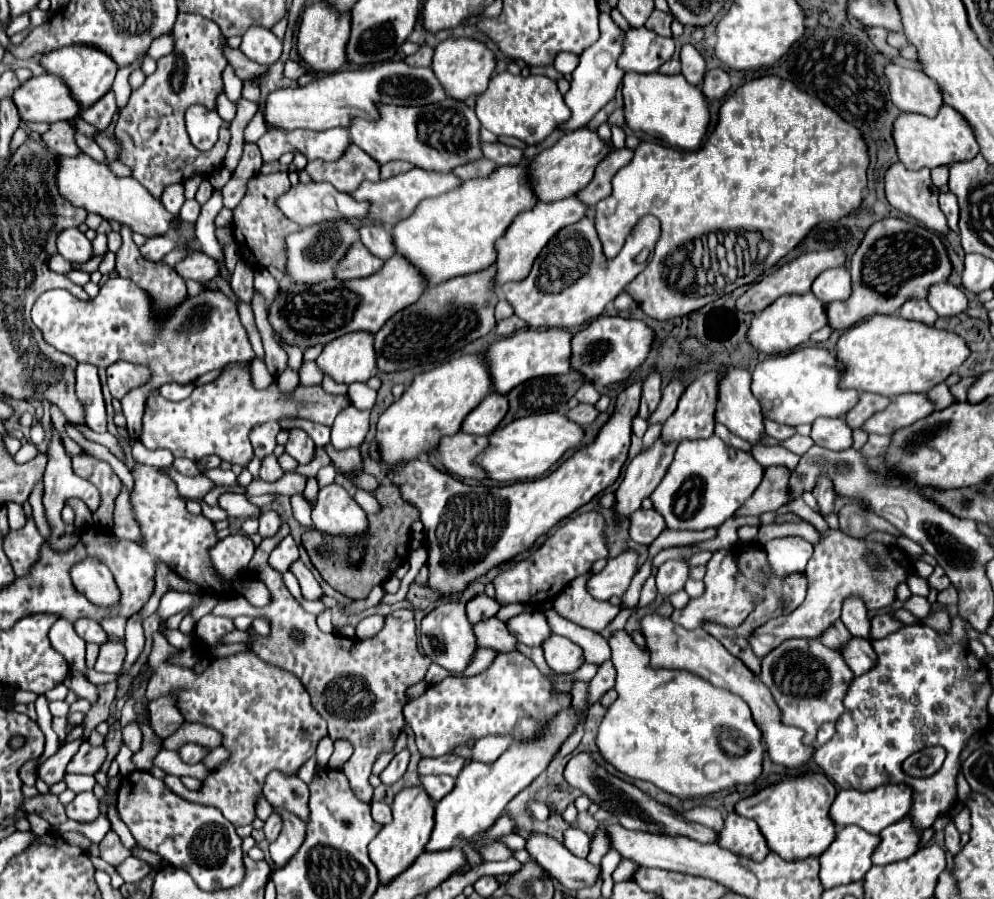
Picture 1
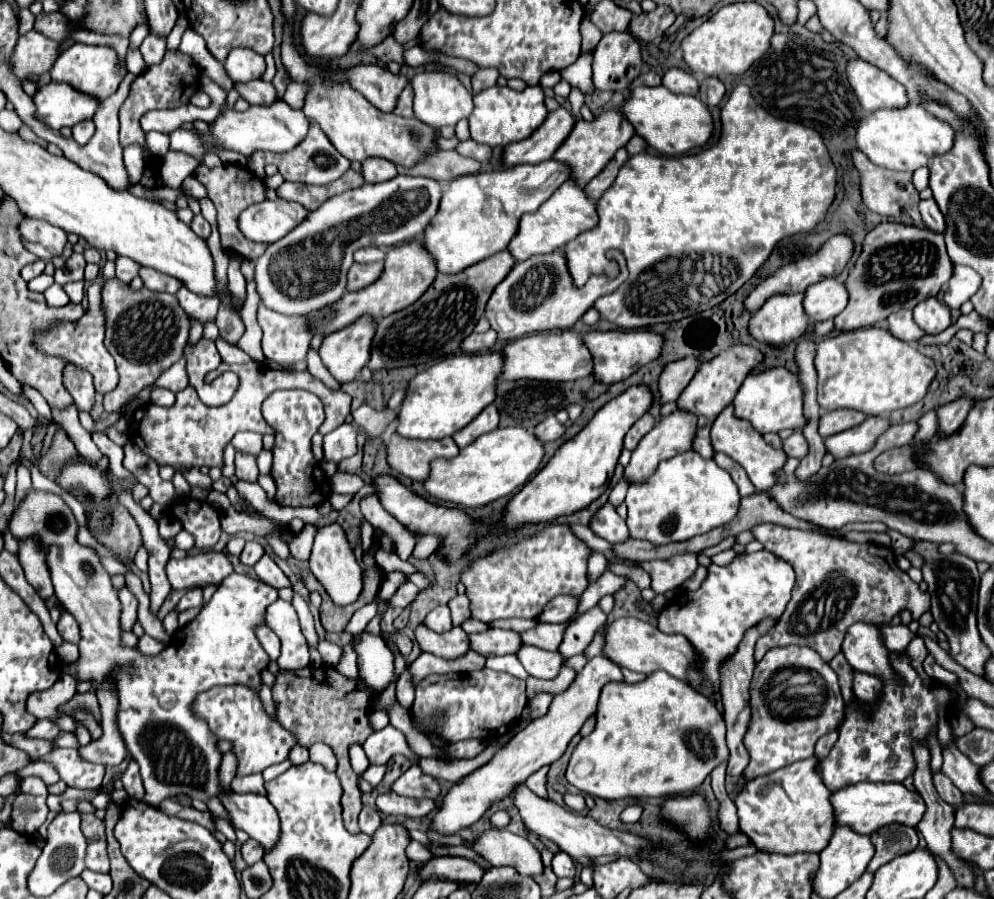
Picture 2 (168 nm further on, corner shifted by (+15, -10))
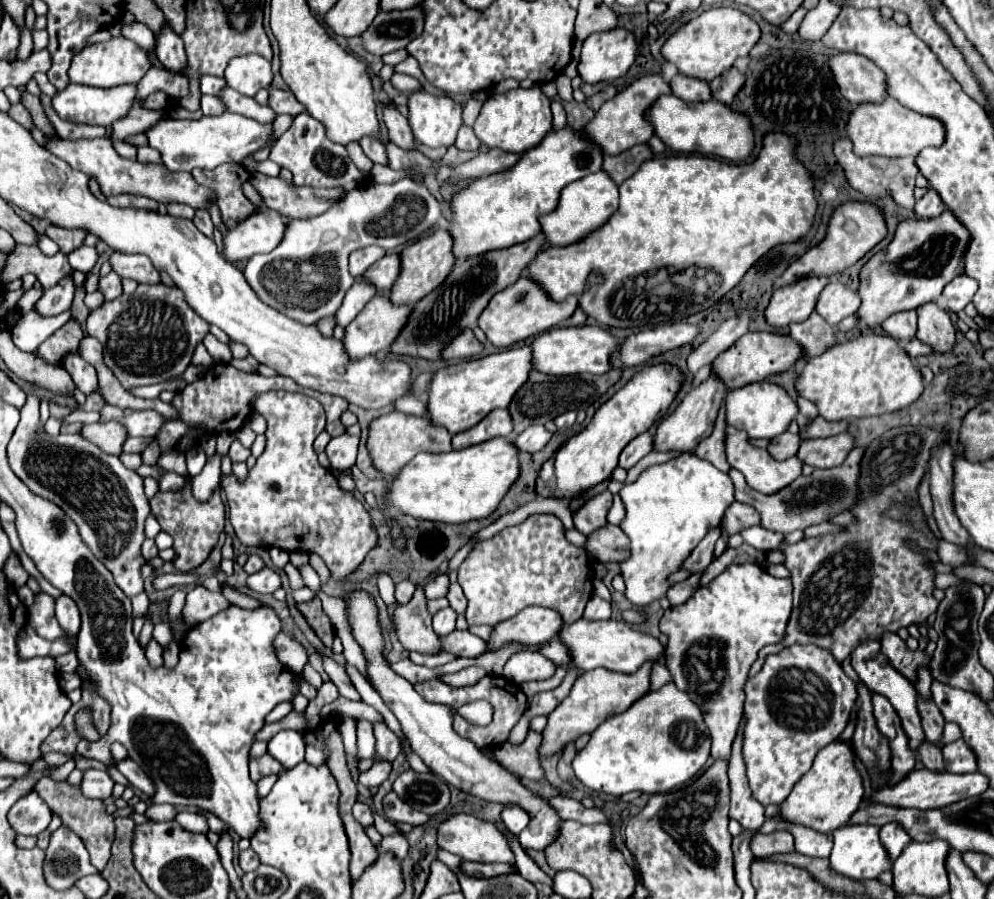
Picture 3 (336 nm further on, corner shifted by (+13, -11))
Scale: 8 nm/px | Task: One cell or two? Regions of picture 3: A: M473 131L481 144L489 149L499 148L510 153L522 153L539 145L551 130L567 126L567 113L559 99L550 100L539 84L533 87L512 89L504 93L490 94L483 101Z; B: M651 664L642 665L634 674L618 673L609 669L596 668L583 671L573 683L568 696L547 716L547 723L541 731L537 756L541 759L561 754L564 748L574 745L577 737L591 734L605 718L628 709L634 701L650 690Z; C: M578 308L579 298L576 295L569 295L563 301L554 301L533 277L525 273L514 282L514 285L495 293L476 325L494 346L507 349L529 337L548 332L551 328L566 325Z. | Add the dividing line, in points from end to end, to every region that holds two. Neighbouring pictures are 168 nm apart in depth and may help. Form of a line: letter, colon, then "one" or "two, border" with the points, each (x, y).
A: two, border (551, 100), (551, 115), (552, 129)
B: one
C: one

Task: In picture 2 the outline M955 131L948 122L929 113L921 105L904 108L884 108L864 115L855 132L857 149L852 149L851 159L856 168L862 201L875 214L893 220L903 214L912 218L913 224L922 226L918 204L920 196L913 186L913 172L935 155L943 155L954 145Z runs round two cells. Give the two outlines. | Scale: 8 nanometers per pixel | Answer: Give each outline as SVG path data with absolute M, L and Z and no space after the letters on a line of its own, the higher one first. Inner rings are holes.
M906 105L904 108L884 108L864 115L855 132L857 149L860 149L877 166L888 168L889 171L915 172L916 169L927 167L927 163L935 155L943 155L954 145L955 131L948 122L929 113L921 105Z
M852 149L851 159L858 173L862 201L871 212L890 220L908 214L914 225L922 226L923 220L918 210L920 196L918 196L919 193L913 186L912 172L889 171L888 168L877 166L860 149Z

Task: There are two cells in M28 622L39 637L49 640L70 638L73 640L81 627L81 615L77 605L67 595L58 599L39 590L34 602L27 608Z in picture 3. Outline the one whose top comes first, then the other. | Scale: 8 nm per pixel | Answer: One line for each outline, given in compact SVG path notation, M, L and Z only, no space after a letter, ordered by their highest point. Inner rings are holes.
M39 590L34 596L34 602L30 608L27 608L28 622L34 628L34 632L39 637L49 640L59 638L70 638L73 640L75 637L63 632L60 628L58 620L55 616L55 605L57 599L51 597L48 593Z
M67 595L58 597L55 605L55 616L63 632L76 637L81 627L81 615L77 605Z

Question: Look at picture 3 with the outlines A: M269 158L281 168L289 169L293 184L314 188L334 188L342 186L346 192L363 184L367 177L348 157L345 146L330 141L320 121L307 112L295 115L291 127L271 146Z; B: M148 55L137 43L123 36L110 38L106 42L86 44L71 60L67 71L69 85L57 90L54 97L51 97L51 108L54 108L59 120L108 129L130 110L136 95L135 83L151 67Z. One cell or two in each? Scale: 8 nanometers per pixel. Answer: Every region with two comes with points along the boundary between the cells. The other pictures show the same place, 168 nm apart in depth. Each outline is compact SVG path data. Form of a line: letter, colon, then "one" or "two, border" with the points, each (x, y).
A: one
B: two, border (69, 83), (76, 82), (99, 87), (134, 84)

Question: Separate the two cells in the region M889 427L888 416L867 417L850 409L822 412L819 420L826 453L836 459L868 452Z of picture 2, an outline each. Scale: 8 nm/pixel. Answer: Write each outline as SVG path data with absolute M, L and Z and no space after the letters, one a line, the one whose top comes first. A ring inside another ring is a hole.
M839 409L831 412L822 412L819 420L819 434L822 439L838 432L844 432L850 428L855 428L866 420L867 416L862 412L850 409Z
M888 416L867 417L855 428L838 432L823 439L826 453L836 459L868 452L885 430L891 427Z

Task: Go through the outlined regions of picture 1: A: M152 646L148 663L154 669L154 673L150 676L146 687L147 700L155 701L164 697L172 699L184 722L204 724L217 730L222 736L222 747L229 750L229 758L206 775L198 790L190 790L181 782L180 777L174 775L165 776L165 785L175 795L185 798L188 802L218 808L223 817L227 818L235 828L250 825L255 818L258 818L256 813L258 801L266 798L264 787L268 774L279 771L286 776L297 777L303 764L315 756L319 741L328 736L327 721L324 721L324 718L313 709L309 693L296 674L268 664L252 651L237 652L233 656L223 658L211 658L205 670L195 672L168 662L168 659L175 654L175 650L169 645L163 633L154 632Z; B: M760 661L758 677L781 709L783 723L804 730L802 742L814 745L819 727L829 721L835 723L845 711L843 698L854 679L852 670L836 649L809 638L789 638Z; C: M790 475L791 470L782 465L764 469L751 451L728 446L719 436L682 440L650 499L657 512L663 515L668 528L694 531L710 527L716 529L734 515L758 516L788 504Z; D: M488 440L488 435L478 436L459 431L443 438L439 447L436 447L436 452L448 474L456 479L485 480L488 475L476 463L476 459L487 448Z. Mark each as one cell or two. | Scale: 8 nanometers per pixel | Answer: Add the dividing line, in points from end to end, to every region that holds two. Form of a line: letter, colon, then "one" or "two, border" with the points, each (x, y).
A: one
B: one
C: two, border (764, 469), (762, 478), (754, 492), (736, 510), (736, 514)
D: one

